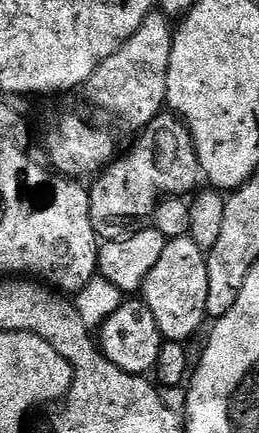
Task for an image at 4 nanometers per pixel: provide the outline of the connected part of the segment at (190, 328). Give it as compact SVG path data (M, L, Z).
M190 235L179 236L175 240L167 240L161 250L161 258L157 258L157 266L149 270L149 278L145 278L141 289L142 303L153 314L153 318L159 327L159 333L167 342L187 342L190 336L195 336L199 332L199 327L203 324L203 319L209 313L209 272L207 270L207 257L204 249L199 249L199 244L191 240Z

